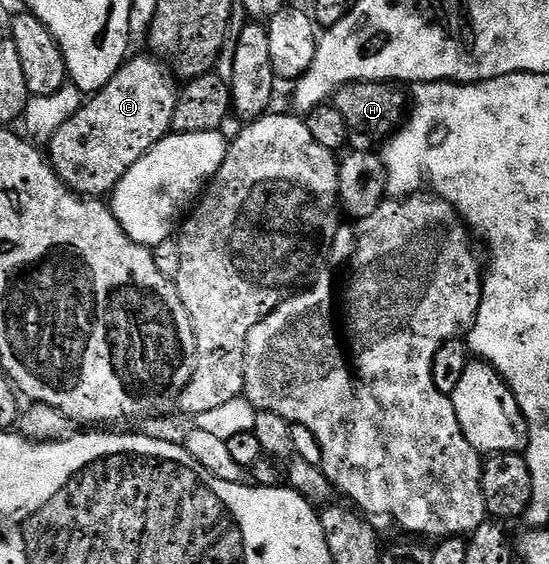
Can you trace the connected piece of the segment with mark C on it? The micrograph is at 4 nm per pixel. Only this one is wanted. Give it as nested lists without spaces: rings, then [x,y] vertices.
[[[134,57],[125,60],[103,89],[91,94],[47,142],[52,172],[77,195],[96,199],[111,194],[128,168],[172,129],[177,86],[172,86],[157,60]]]

